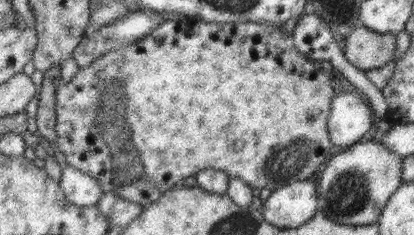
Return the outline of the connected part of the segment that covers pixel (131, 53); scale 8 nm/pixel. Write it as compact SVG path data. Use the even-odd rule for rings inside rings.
M186 19L183 21L169 21L161 23L153 32L149 33L149 36L143 37L136 43L130 44L128 47L123 47L112 53L107 53L99 59L91 62L87 67L80 67L77 74L69 83L64 83L62 80L57 81L57 95L55 96L56 104L56 132L57 139L56 143L60 148L61 152L67 162L72 168L78 169L87 175L90 175L93 179L97 180L97 183L103 188L105 194L115 194L121 196L123 199L129 200L133 203L138 203L141 207L149 205L154 201L157 201L165 191L179 186L184 179L191 177L199 173L199 171L213 168L216 170L224 171L229 177L238 177L241 181L247 183L251 187L258 187L259 189L270 189L271 191L281 189L281 187L287 187L290 183L295 181L303 181L309 179L315 169L325 163L331 154L335 151L333 144L331 144L330 135L328 134L328 123L327 118L330 114L330 105L333 96L336 94L337 84L331 75L326 74L325 71L318 67L318 63L308 60L305 56L301 55L295 45L293 45L292 35L284 35L280 27L271 27L271 25L257 25L257 23L205 23L198 19Z

